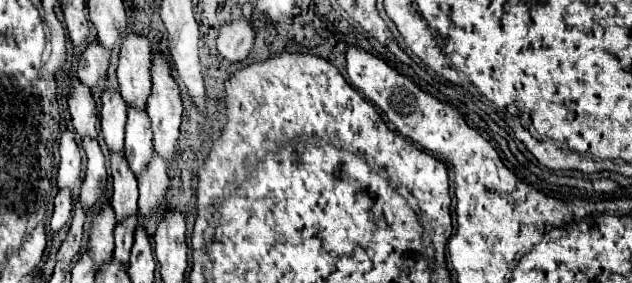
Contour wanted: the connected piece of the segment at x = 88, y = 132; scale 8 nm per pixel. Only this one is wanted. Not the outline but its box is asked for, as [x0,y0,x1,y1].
[68,80,98,138]

